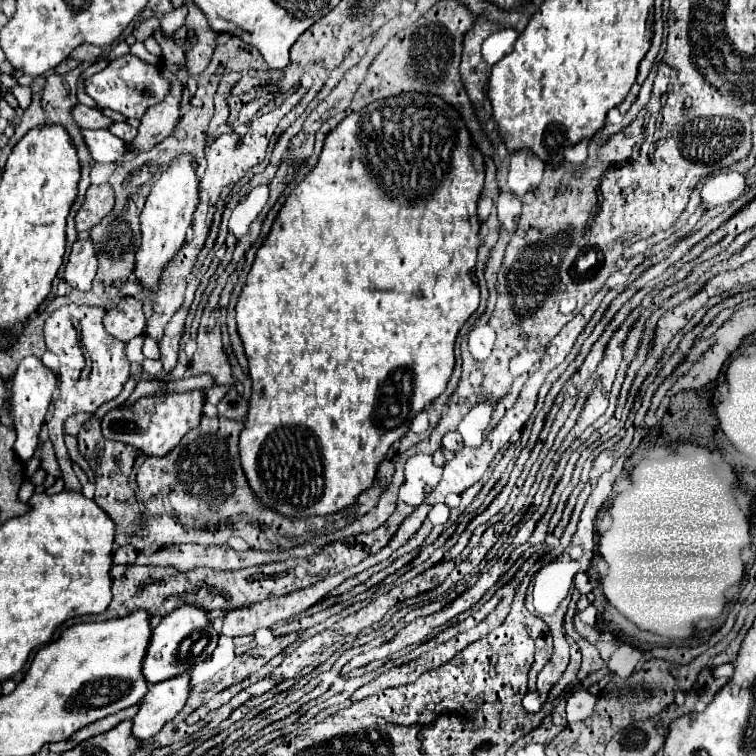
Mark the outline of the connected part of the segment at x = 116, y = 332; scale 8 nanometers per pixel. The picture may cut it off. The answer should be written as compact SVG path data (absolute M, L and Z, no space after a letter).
M124 297L112 311L104 317L104 329L120 341L130 341L144 333L146 317L142 311L142 301L134 297Z

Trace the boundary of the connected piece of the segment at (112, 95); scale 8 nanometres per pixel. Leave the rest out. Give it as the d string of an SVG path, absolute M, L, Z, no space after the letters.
M130 53L124 57L112 59L102 71L84 79L84 85L86 85L88 95L96 101L100 109L108 107L112 111L122 113L124 117L134 117L134 119L140 119L146 113L146 109L162 103L166 93L170 93L170 81L162 77L160 67L144 63L142 59Z

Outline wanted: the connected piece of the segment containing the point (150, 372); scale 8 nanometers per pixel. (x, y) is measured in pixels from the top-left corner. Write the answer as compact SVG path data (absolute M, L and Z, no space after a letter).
M144 359L142 369L148 377L158 377L162 373L162 363L158 359Z

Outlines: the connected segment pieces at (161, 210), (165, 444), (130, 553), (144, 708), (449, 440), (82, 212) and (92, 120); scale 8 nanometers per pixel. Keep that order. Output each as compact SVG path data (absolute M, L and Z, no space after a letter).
M180 155L154 183L146 199L146 205L140 213L142 241L140 241L136 263L134 263L134 275L138 283L150 293L154 293L154 289L158 287L158 277L162 275L162 269L174 259L174 255L178 253L178 247L182 247L182 241L186 239L186 231L192 225L192 213L196 205L198 205L196 169L192 167L190 155Z
M188 391L188 393L158 393L152 397L140 397L134 405L128 407L128 435L120 435L122 429L118 429L118 435L104 435L106 439L112 441L122 441L126 445L136 447L138 451L142 451L144 455L152 455L152 457L164 457L166 453L170 453L180 439L194 429L200 423L202 417L202 405L204 405L204 391Z
M126 545L126 547L118 547L114 551L114 565L132 565L134 559L136 559L136 549L132 545Z
M188 673L182 677L172 677L158 685L150 685L146 697L140 703L140 711L132 719L132 733L140 741L154 737L164 723L174 719L188 699Z
M450 431L450 433L446 433L442 437L442 447L448 449L448 451L452 451L452 453L456 453L456 451L460 451L464 447L464 441L462 441L462 437L460 437L458 431Z
M108 183L92 185L86 191L84 203L76 213L76 231L84 233L98 225L114 207L114 191Z
M76 103L74 105L72 117L84 129L108 129L108 125L112 123L112 119L108 119L108 117L102 115L102 111L92 109L92 107L86 107L82 103Z

